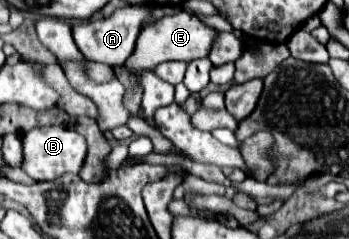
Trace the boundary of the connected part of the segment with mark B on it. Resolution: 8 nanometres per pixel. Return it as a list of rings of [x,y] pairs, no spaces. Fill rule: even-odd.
[[[37,126],[35,130],[29,130],[27,134],[21,136],[21,144],[23,144],[21,170],[37,182],[61,178],[63,174],[79,174],[87,156],[85,138],[79,132],[69,130],[65,126]]]

